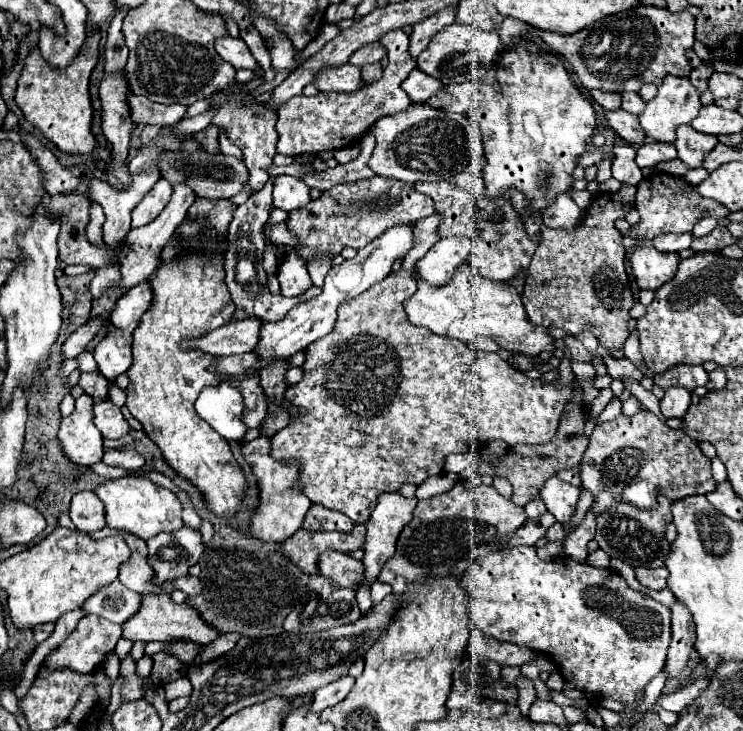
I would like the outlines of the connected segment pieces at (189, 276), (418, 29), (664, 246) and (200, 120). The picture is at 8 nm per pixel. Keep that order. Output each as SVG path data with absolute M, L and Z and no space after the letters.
M194 253L186 255L172 265L158 267L152 277L150 285L154 289L154 301L150 309L142 315L140 325L134 331L134 363L128 369L130 387L126 387L126 407L130 413L142 423L146 435L160 447L166 463L184 479L188 479L196 489L202 493L206 509L214 513L216 517L232 519L240 507L244 505L244 495L248 491L248 481L244 475L244 469L234 461L236 457L230 451L230 445L226 439L222 439L204 419L198 417L194 411L194 401L198 393L204 387L216 387L222 383L220 375L216 371L210 371L210 361L216 359L216 355L206 355L204 351L184 351L180 347L186 339L198 339L210 329L218 329L222 325L228 325L234 321L234 301L230 299L228 287L224 283L224 267L222 259L208 253Z
M452 7L442 9L440 13L432 15L430 19L426 19L422 23L416 23L414 31L410 35L410 55L418 57L426 49L430 39L450 23L454 23L454 9Z
M682 233L682 235L660 235L658 239L652 239L652 247L656 247L658 251L682 251L682 249L690 249L694 241L694 235L692 233Z
M212 108L208 113L202 113L191 118L183 118L174 125L174 135L184 135L184 133L197 133L207 128L216 113L217 109Z

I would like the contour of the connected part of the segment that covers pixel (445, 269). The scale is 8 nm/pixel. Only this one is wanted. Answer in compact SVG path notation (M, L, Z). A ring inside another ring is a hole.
M450 237L440 239L430 247L430 251L416 263L416 269L422 279L434 285L444 285L454 275L456 267L466 261L466 255L472 249L470 237Z

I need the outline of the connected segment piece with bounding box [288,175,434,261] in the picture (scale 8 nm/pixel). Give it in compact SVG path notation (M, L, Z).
M378 175L356 183L336 185L324 191L320 199L310 201L310 205L306 205L302 211L294 211L288 217L290 219L288 227L304 245L304 249L300 249L298 253L306 261L310 261L316 251L338 255L346 245L362 249L386 229L398 223L414 223L418 219L430 217L432 211L434 211L434 201L428 199L428 195L418 193L414 185Z

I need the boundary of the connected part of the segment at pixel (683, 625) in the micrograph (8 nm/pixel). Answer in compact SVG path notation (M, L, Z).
M676 603L672 609L672 643L668 649L666 661L666 679L680 677L684 667L688 665L688 657L694 649L694 621L690 611Z

